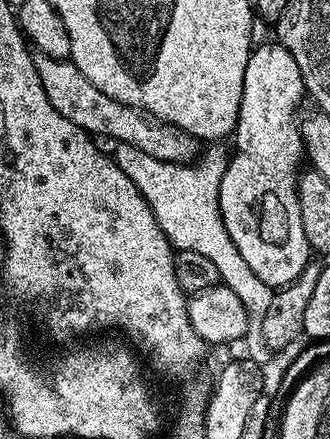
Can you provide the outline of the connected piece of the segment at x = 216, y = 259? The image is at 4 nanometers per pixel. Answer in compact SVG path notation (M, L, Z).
M126 143L116 144L113 149L113 159L123 173L138 186L155 220L162 226L173 247L177 251L200 253L209 258L210 262L218 267L222 282L234 290L234 294L247 306L248 324L244 339L247 352L245 353L256 364L267 365L272 349L262 334L261 320L265 317L267 307L273 302L275 289L263 282L258 274L250 269L244 253L234 244L222 222L219 188L230 155L227 147L225 150L222 145L214 144L205 151L203 149L193 162L153 158L146 151L136 146L128 146Z

